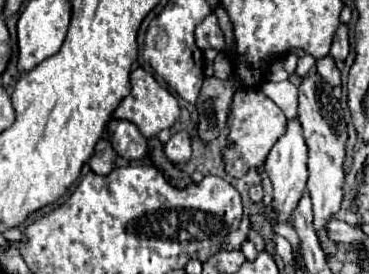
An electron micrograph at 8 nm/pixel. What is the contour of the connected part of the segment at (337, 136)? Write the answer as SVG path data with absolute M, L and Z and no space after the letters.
M311 71L301 79L299 85L299 121L303 127L303 137L309 149L309 181L307 191L313 201L313 213L315 213L315 231L319 235L321 247L325 255L335 253L335 243L327 237L325 223L339 211L341 199L343 199L343 159L345 159L345 141L347 141L347 123L343 121L343 109L339 101L333 97L331 85L317 73Z

